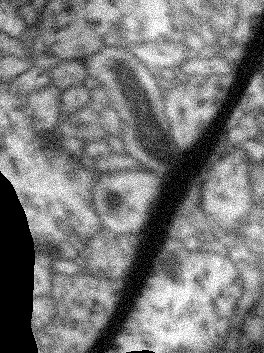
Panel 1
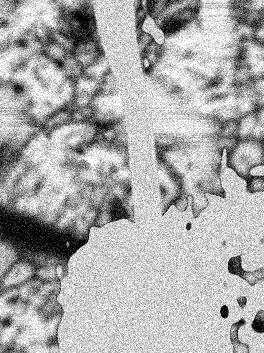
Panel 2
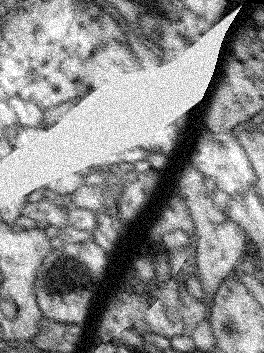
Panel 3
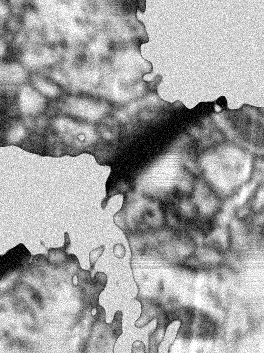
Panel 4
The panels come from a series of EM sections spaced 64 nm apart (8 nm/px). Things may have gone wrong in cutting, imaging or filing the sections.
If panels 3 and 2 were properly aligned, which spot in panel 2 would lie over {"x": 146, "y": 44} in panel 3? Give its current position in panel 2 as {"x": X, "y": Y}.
{"x": 90, "y": 69}

